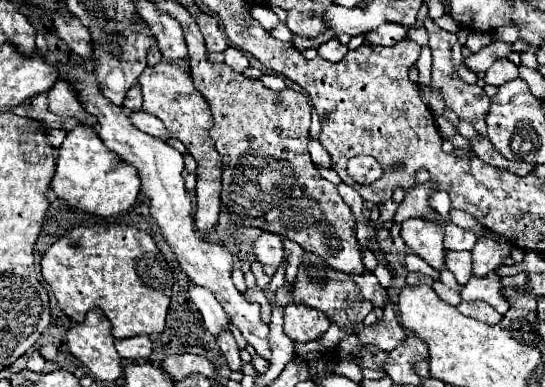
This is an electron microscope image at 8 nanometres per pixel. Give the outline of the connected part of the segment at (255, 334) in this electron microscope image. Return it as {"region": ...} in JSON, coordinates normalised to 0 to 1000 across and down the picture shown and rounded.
{"region":[[[106,163],[106,183],[121,189],[121,204],[147,240],[147,261],[154,266],[154,282],[180,302],[180,349],[191,364],[191,375],[202,390],[217,395],[220,411],[228,411],[231,421],[239,421],[253,437],[253,452],[261,463],[261,494],[275,514],[275,550],[286,566],[286,576],[294,581],[297,607],[305,612],[305,623],[319,643],[334,700],[352,721],[352,731],[360,731],[367,742],[382,742],[393,757],[393,767],[404,778],[404,788],[418,809],[426,840],[433,840],[444,855],[451,881],[470,902],[470,912],[477,922],[495,933],[495,922],[499,922],[499,902],[495,902],[495,881],[492,881],[495,845],[477,824],[477,788],[455,783],[448,773],[448,762],[429,742],[429,731],[422,721],[422,705],[429,695],[426,690],[426,654],[407,633],[378,623],[356,581],[352,519],[349,519],[349,504],[338,483],[338,463],[330,452],[334,437],[338,437],[334,395],[327,385],[312,380],[305,364],[286,359],[286,354],[268,349],[264,339],[250,333],[235,313],[235,302],[220,287],[220,276],[202,266],[183,240],[180,209],[154,173],[139,173],[139,178],[128,183],[121,168]]]}

